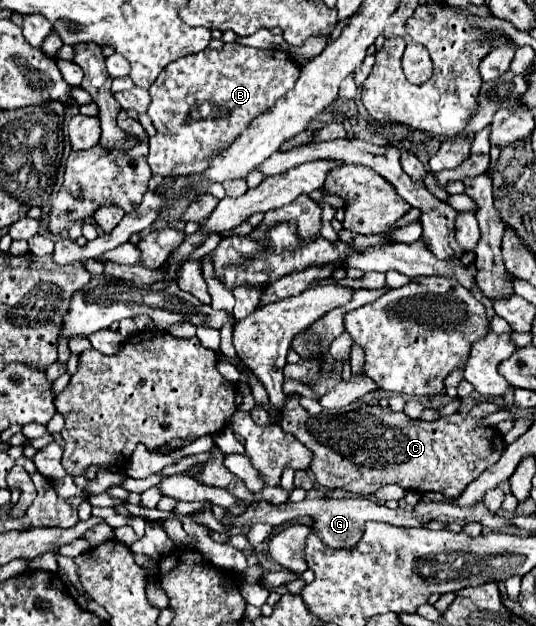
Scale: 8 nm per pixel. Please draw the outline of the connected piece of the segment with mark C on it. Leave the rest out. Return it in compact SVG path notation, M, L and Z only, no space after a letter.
M288 396L282 412L282 430L296 436L304 446L308 446L314 454L310 470L314 478L324 488L342 488L354 494L374 494L378 488L386 484L398 484L404 490L412 492L440 492L446 498L458 498L464 488L474 482L488 466L496 464L504 450L502 436L496 428L480 428L480 418L496 412L498 406L492 402L476 404L468 414L456 412L446 418L438 418L432 422L412 420L404 412L392 412L390 408L382 406L362 406L358 410L346 414L328 414L322 412L320 416L310 416L298 402L298 396Z

